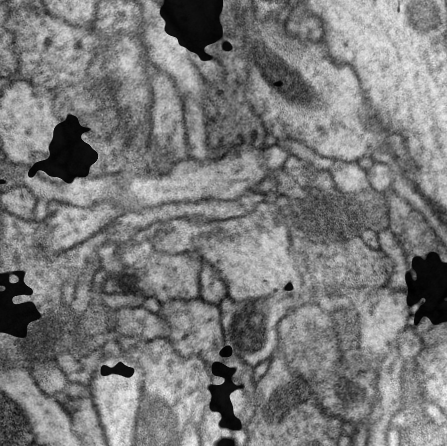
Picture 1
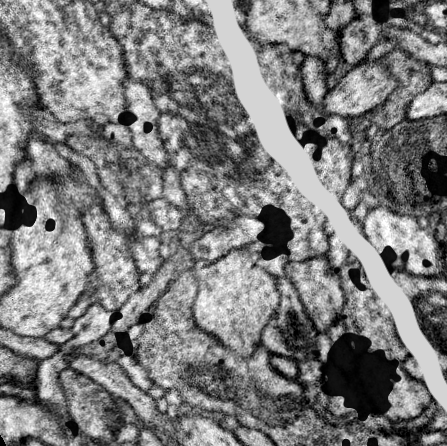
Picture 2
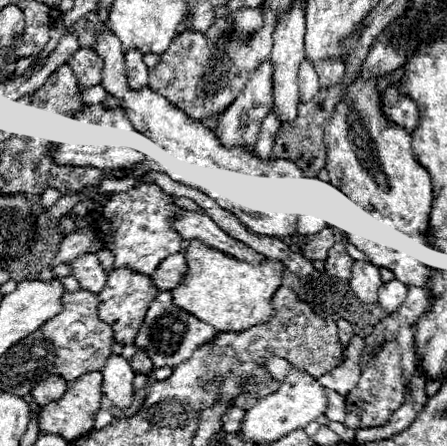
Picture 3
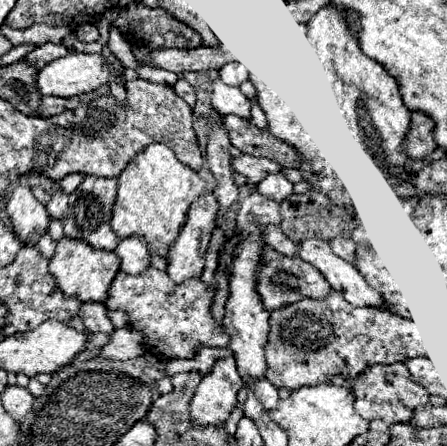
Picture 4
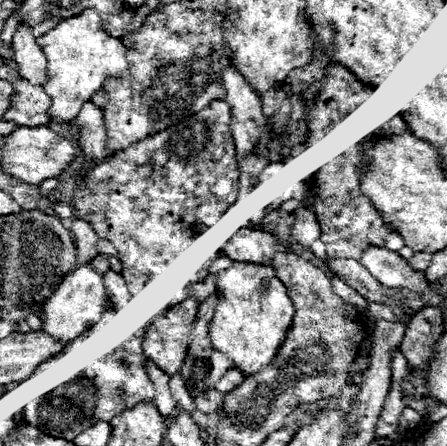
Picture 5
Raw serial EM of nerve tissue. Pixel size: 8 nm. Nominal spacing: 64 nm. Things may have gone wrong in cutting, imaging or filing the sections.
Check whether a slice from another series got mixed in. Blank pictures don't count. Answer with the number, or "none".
none

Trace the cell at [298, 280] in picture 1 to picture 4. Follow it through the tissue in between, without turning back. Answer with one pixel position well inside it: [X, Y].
[156, 192]

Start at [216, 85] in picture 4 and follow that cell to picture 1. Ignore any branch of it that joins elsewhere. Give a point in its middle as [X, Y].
[350, 178]

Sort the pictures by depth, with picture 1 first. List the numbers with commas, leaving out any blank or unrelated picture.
1, 3, 4, 2, 5

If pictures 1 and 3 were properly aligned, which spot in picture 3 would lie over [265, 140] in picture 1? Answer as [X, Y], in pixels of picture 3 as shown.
[320, 172]

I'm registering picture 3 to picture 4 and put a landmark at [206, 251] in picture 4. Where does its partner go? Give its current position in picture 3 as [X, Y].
[222, 229]

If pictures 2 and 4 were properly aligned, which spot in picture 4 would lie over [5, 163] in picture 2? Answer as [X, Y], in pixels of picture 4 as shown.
[433, 114]

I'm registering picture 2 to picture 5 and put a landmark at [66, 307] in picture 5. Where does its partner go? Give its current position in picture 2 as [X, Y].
[396, 235]

